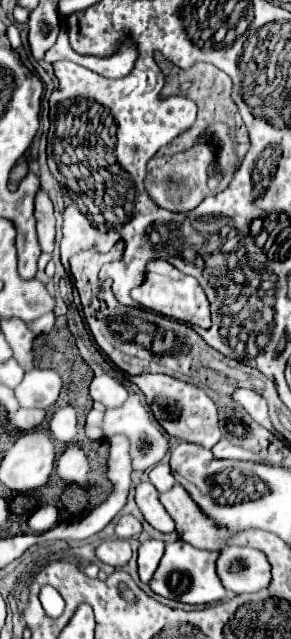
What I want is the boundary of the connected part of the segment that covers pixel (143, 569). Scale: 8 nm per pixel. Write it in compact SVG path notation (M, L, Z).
M149 539L149 541L141 543L137 563L139 563L139 579L143 583L149 583L153 573L157 571L161 555L163 555L163 549L165 549L165 543L157 541L157 539Z

